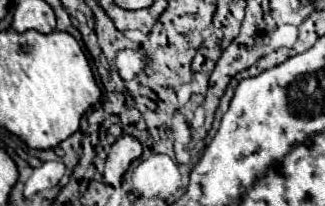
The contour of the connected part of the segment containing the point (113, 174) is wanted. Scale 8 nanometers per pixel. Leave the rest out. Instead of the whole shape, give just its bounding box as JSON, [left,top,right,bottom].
[105,135,141,187]

